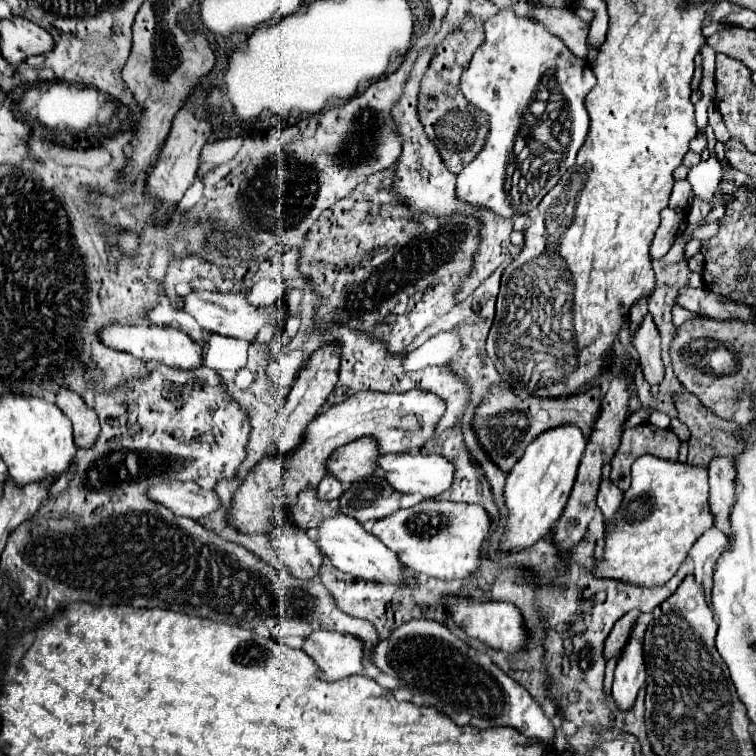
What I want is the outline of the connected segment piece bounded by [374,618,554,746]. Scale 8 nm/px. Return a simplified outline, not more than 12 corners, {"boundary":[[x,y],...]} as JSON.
{"boundary":[[436,620],[374,662],[460,726],[512,726],[552,746],[528,690]]}

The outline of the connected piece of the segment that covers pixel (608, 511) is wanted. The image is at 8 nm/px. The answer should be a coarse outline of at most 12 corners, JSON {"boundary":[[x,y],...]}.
{"boundary":[[610,480],[600,482],[596,504],[608,524],[622,504],[624,492]]}

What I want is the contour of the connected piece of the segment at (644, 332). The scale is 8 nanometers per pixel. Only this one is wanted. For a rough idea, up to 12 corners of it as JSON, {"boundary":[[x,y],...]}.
{"boundary":[[648,314],[634,332],[640,368],[662,382],[660,332]]}

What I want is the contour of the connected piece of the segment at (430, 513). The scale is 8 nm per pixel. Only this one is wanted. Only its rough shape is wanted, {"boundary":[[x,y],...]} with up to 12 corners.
{"boundary":[[428,498],[370,532],[414,574],[468,578],[490,514]]}

